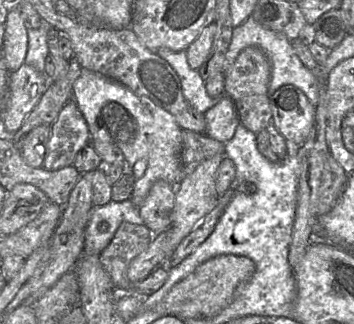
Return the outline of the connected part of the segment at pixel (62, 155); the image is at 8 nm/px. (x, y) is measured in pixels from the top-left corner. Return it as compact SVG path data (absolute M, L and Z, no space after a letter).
M69 101L49 126L50 137L41 168L54 172L72 163L77 153L90 142L89 130L76 104Z

